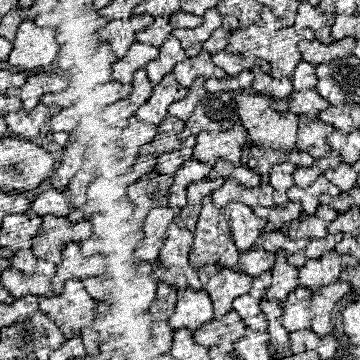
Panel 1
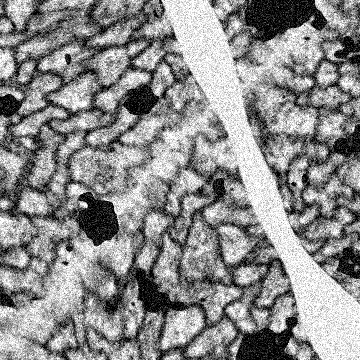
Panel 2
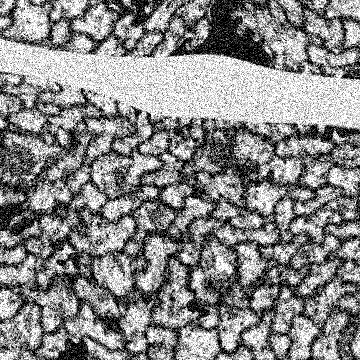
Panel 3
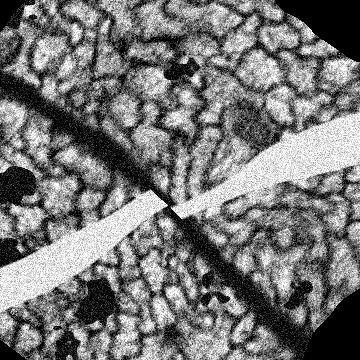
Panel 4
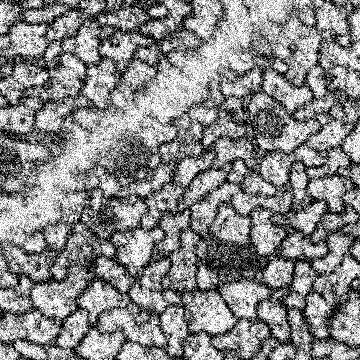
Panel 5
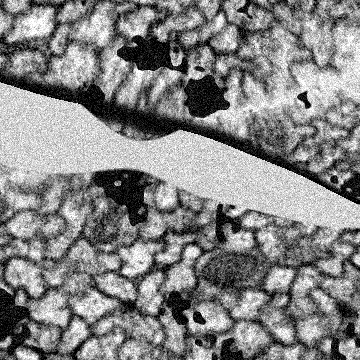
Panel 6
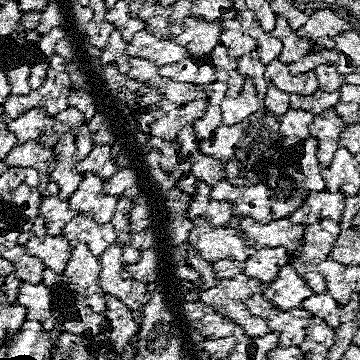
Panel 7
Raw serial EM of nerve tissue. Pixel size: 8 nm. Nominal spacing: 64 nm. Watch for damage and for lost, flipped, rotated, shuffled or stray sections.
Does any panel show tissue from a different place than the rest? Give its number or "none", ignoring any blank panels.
none

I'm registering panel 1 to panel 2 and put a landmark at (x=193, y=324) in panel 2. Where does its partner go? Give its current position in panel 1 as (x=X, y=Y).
(x=203, y=311)

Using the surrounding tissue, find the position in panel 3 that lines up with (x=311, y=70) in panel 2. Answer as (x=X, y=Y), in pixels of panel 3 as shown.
(x=292, y=67)

